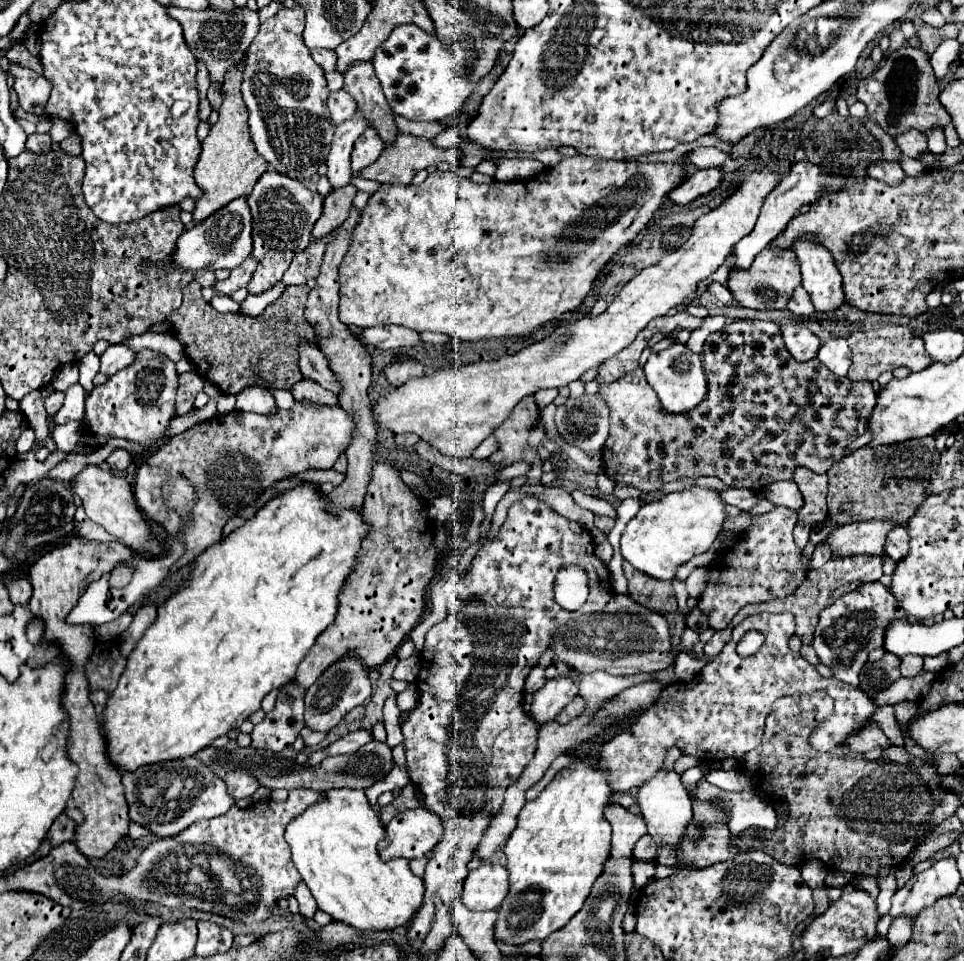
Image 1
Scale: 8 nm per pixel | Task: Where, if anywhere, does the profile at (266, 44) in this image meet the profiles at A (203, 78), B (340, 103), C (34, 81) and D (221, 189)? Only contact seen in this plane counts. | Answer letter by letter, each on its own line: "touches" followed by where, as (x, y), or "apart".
A: apart
B: touches (328, 110)
C: apart
D: touches (248, 117)

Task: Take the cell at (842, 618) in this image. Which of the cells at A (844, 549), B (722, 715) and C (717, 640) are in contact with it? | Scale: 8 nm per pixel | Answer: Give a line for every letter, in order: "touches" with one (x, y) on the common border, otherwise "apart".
A: apart
B: touches (845, 681)
C: touches (839, 596)

